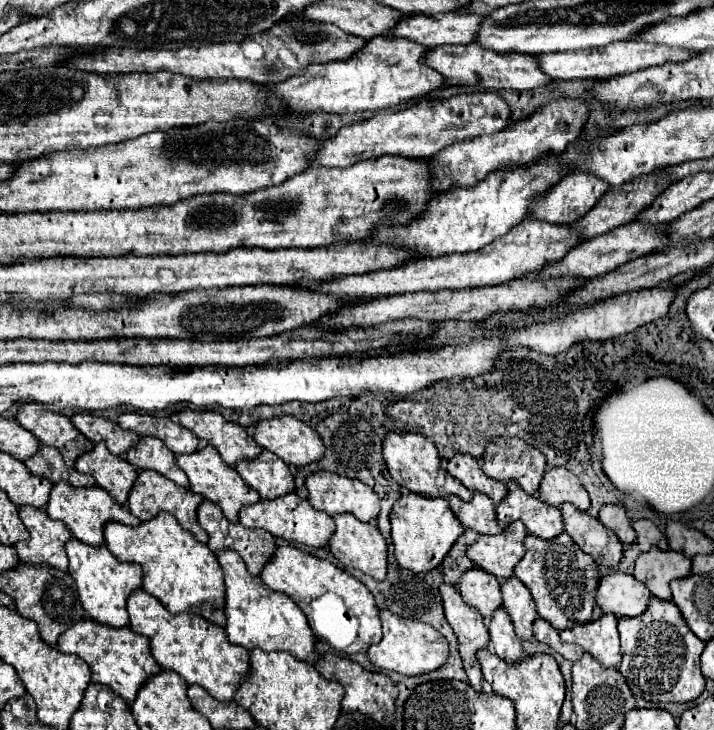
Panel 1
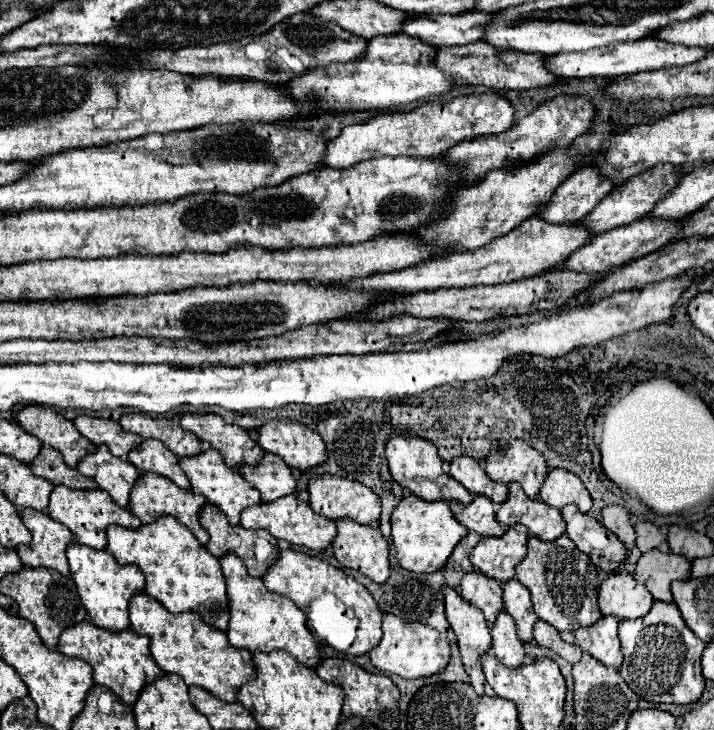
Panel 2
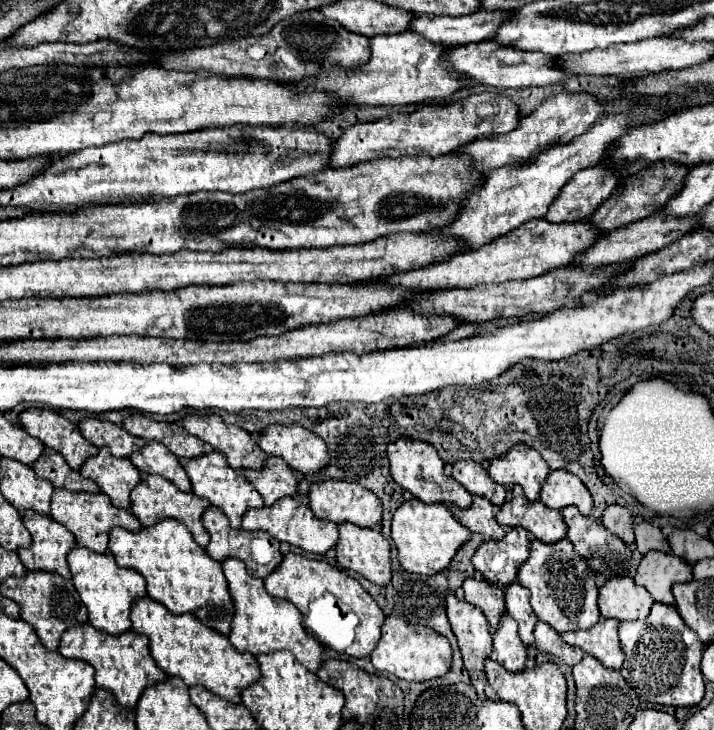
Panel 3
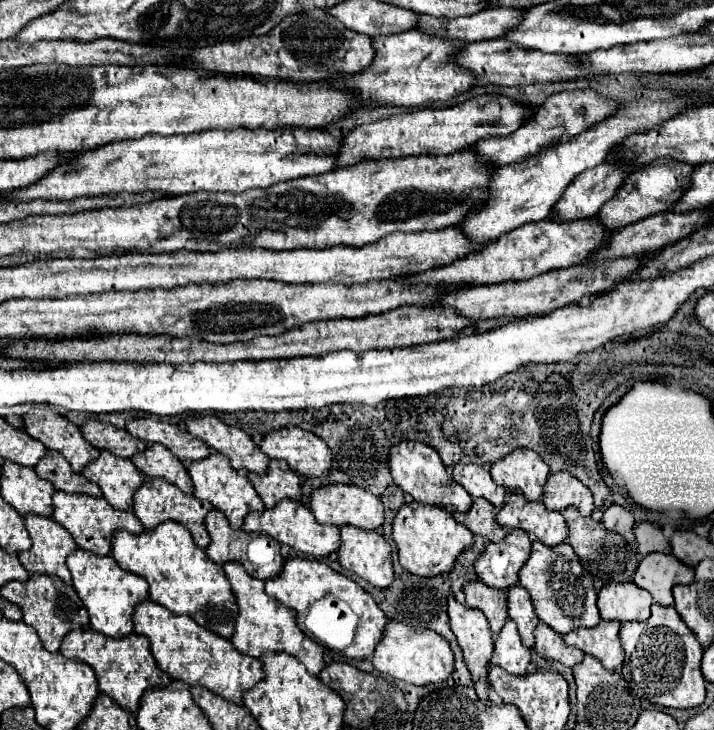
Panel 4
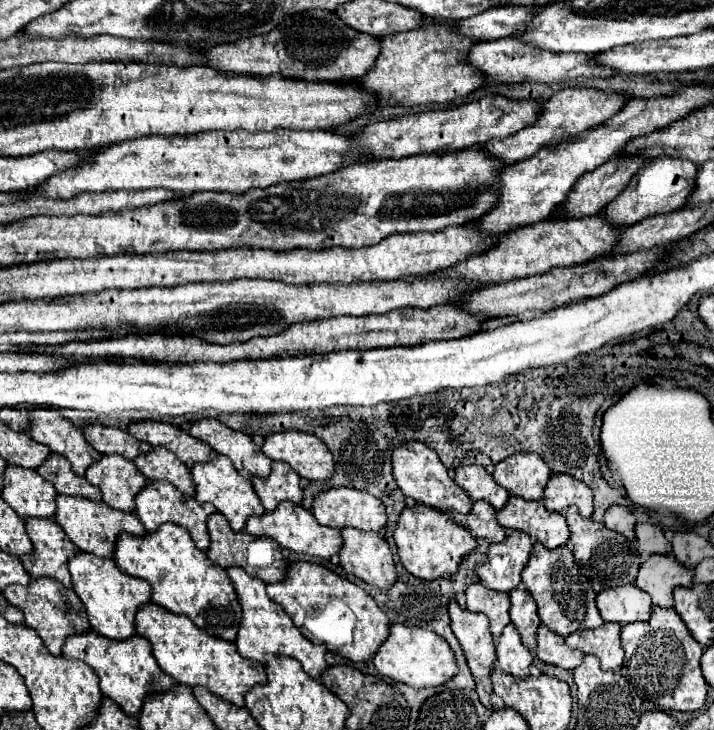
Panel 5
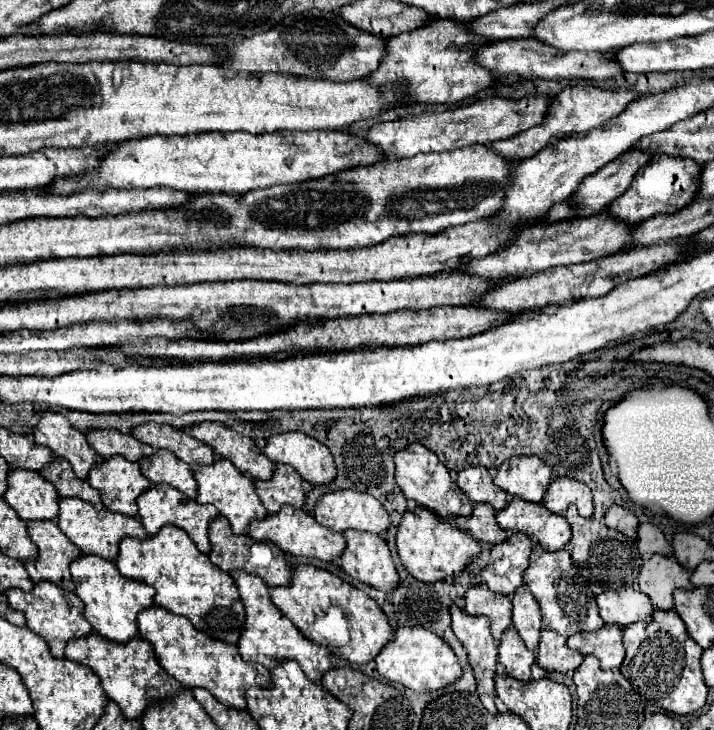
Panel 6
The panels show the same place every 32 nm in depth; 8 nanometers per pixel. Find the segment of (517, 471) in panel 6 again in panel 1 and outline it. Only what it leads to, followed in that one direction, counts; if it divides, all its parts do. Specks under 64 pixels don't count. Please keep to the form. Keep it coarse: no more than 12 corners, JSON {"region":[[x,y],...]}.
{"region":[[522,438],[490,440],[482,470],[516,480],[528,494],[542,480],[544,454]]}

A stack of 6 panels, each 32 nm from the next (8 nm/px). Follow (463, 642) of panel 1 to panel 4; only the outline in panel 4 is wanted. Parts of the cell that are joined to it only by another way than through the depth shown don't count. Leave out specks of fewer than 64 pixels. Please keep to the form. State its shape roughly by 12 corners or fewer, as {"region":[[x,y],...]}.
{"region":[[448,598],[452,632],[484,704],[494,644],[480,610]]}

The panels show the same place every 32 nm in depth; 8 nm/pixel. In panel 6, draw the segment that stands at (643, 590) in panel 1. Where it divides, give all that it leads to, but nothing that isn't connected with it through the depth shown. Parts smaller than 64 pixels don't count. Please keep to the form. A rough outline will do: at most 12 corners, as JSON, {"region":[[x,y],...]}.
{"region":[[636,588],[596,596],[606,624],[650,622],[652,604]]}

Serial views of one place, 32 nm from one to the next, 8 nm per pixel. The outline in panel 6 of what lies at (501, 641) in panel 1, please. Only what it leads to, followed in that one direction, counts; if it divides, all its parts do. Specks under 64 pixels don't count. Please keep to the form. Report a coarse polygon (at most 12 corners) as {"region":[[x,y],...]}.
{"region":[[510,626],[498,644],[498,672],[530,680],[536,652]]}

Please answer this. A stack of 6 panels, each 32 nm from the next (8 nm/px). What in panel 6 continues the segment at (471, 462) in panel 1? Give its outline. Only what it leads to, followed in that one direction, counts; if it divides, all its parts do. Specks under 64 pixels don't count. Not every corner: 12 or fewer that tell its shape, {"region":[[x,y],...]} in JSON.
{"region":[[462,468],[456,484],[472,502],[502,510],[510,494],[486,468]]}

